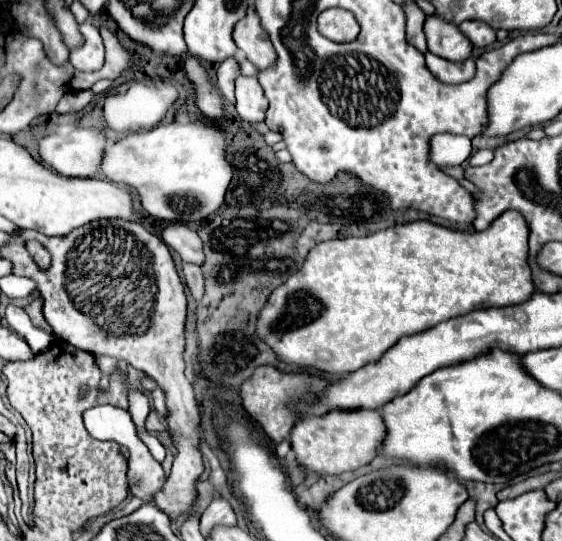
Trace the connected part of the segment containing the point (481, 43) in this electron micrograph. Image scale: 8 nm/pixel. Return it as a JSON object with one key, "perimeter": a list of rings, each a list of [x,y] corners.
{"perimeter":[[[462,22],[460,26],[458,26],[468,38],[470,38],[470,42],[474,44],[474,46],[478,46],[478,48],[486,48],[488,44],[492,44],[494,40],[496,40],[496,30],[494,28],[490,28],[488,24],[484,24],[484,22]]]}

